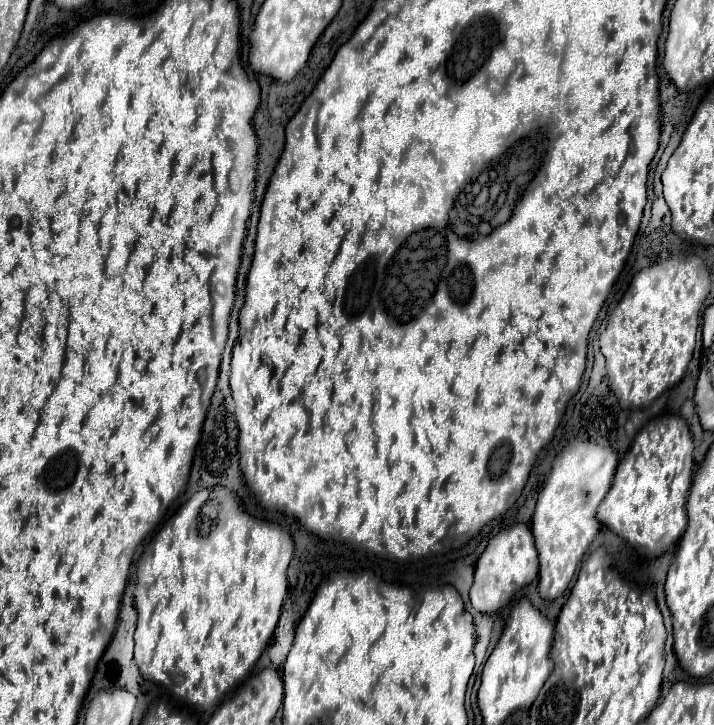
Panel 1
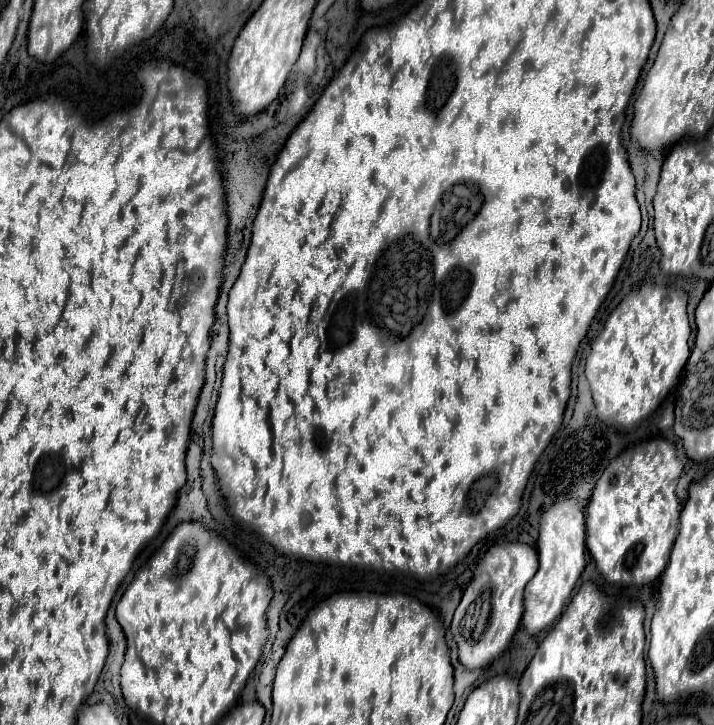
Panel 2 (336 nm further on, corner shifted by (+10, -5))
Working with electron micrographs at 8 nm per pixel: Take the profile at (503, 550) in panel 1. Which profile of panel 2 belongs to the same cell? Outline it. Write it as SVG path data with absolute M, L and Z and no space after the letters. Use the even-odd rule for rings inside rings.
M522 542L496 544L478 562L474 580L470 582L470 588L464 590L464 596L454 612L454 620L450 626L450 632L458 644L458 658L468 670L486 666L506 650L524 614L524 588L532 580L536 570L536 548ZM476 616L476 624L470 626L468 618L474 620Z

